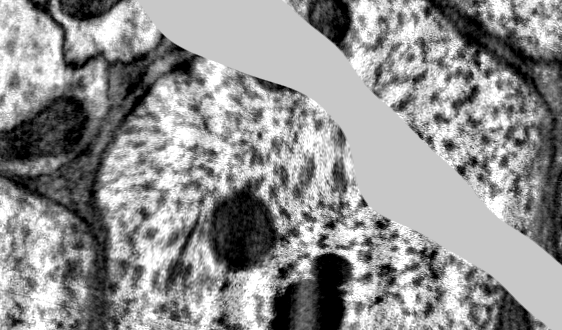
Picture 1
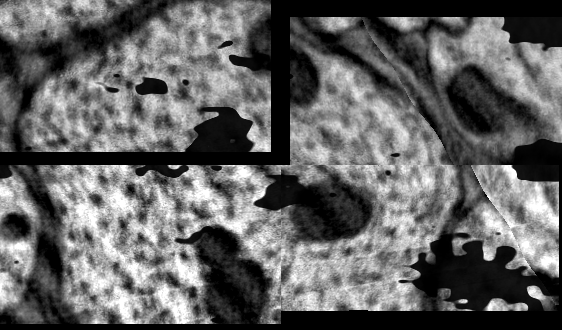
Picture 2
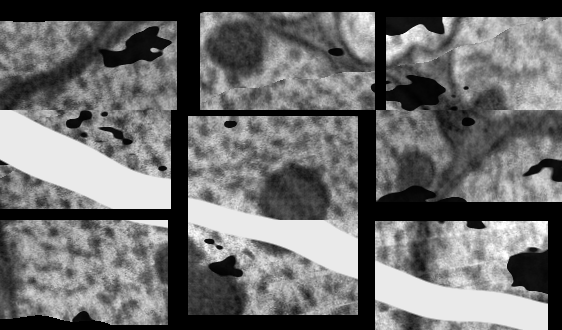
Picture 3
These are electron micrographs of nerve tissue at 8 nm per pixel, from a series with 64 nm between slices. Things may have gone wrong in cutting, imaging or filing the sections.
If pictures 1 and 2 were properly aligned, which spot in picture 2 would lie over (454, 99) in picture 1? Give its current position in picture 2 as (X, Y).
(117, 107)

